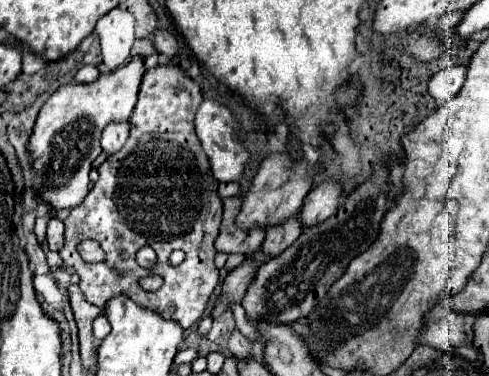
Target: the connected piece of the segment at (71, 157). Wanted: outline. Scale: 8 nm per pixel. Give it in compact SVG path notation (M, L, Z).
M135 55L123 69L99 75L91 85L63 85L45 101L29 139L29 153L33 155L33 185L37 197L41 197L49 207L77 207L85 199L89 193L91 163L101 153L101 133L113 121L129 121L143 75L143 57Z

